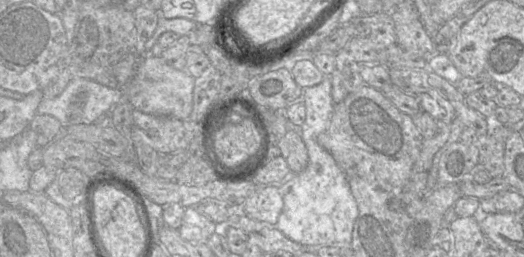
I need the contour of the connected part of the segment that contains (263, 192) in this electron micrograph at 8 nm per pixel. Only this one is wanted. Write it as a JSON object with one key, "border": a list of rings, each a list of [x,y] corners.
{"border":[[[266,185],[246,199],[242,211],[252,219],[275,225],[283,208],[283,198],[278,185]]]}

